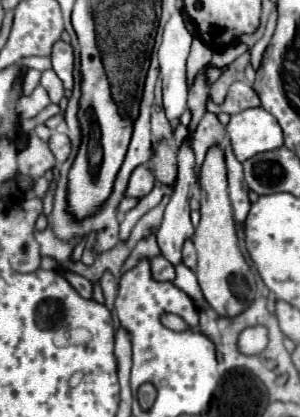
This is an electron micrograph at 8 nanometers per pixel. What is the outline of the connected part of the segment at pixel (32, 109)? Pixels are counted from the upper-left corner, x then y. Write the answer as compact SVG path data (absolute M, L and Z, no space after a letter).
M37 86L29 96L21 96L21 98L19 98L17 114L19 114L21 118L35 118L49 102L51 102L51 100L49 100L45 88L43 88L43 86Z

